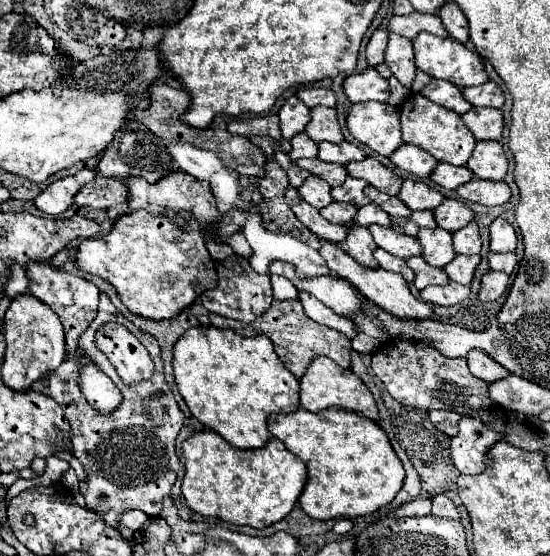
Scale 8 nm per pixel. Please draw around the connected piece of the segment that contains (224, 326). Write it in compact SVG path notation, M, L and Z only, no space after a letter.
M274 300L270 310L266 310L266 314L260 314L254 322L250 324L244 324L244 322L238 322L238 320L232 320L232 318L222 318L218 314L210 314L210 322L212 326L220 328L220 330L234 330L238 332L240 336L258 336L258 334L264 334L272 340L274 344L274 350L276 354L280 356L282 364L300 380L304 376L304 372L308 370L310 362L318 356L326 356L330 360L334 360L338 366L342 368L350 368L350 340L328 328L328 326L322 326L322 324L316 324L314 320L310 320L306 314L304 314L304 308L302 308L302 302L300 300Z

